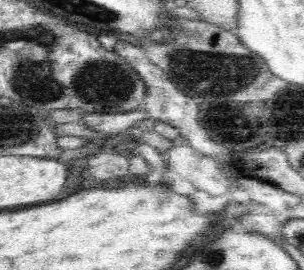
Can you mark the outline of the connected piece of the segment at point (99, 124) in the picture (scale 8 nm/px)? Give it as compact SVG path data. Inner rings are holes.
M135 110L116 114L84 114L82 121L89 129L110 136L125 133L135 127L138 121L147 117L146 110Z

